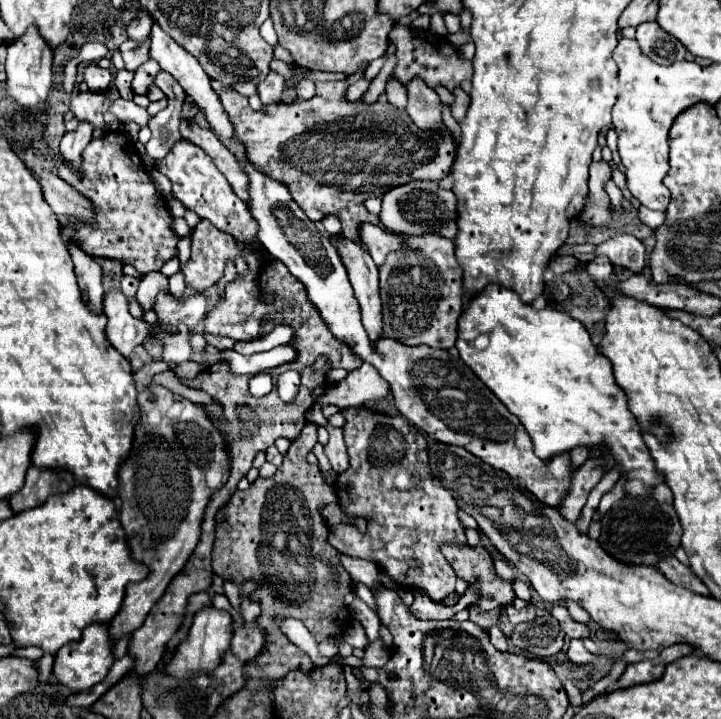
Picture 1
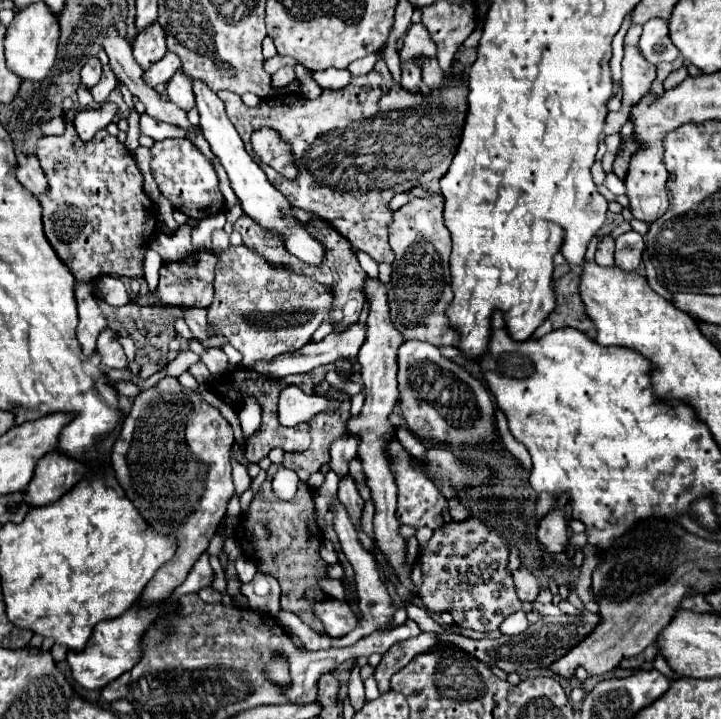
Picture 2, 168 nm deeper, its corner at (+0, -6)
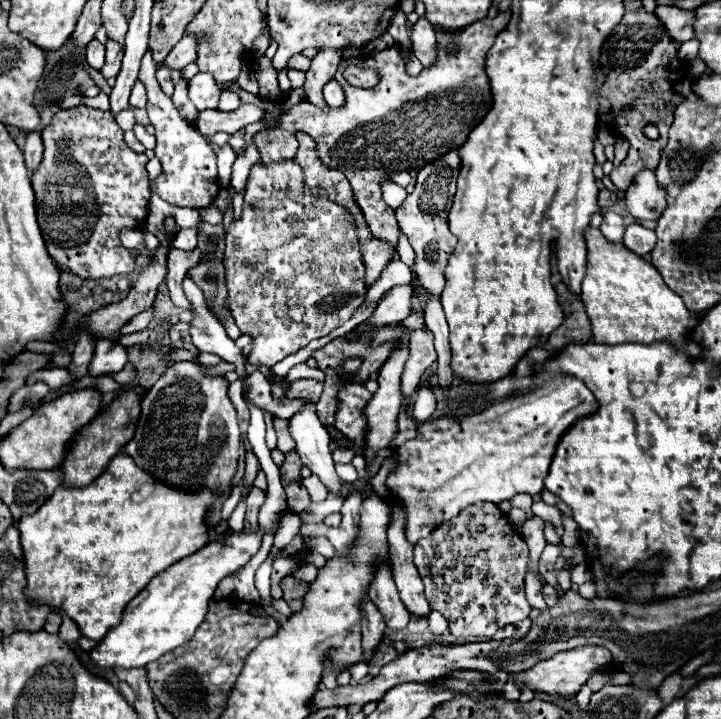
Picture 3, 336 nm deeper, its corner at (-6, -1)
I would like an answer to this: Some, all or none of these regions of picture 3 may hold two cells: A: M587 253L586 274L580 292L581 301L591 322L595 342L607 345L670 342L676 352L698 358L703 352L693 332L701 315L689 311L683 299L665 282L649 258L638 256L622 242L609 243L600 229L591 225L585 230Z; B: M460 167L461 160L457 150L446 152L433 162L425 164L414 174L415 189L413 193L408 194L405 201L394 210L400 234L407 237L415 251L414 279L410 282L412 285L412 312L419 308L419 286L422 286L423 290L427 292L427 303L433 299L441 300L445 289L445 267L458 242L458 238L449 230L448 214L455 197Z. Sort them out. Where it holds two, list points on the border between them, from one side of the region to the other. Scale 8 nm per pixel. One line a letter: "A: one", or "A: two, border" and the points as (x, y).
A: one
B: one

